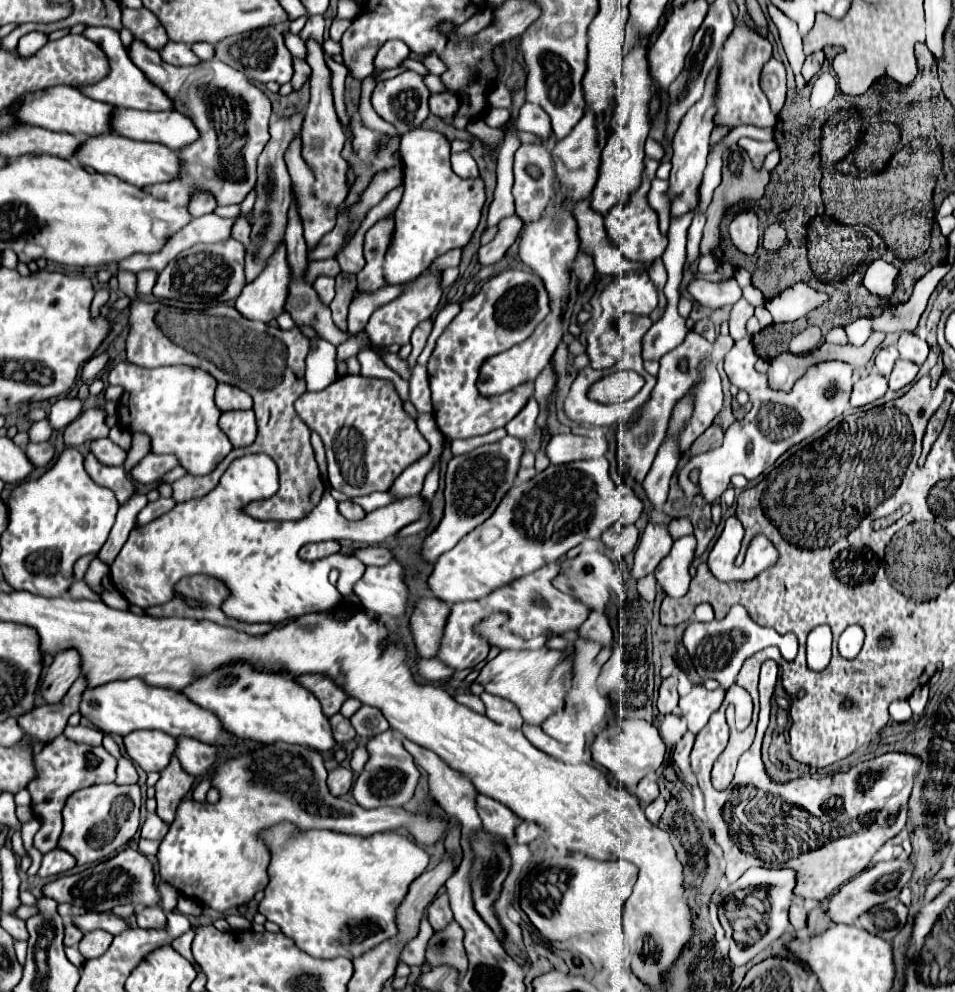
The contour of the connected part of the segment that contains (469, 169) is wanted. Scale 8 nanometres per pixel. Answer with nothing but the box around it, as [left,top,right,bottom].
[450,151,478,177]

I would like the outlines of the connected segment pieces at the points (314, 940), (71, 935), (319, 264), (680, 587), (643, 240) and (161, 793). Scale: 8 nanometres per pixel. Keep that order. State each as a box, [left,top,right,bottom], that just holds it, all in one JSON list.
[[258,823,428,959],[64,923,82,947],[306,259,340,283],[654,535,696,597],[604,159,668,263],[156,757,194,823]]

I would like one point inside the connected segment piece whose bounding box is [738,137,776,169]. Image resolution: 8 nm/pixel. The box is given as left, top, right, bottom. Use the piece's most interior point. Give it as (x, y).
(757, 150)

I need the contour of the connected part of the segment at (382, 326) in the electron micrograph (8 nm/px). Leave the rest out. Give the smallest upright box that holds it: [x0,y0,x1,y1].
[366,269,442,347]

